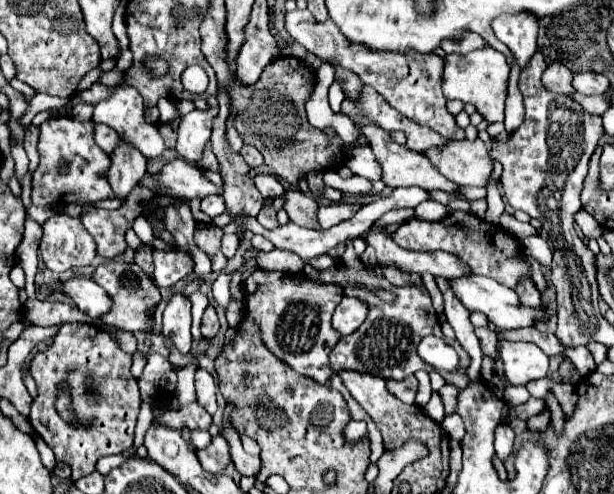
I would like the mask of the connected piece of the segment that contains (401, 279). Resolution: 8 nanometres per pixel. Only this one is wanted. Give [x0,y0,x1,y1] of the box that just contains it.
[382,267,422,287]

